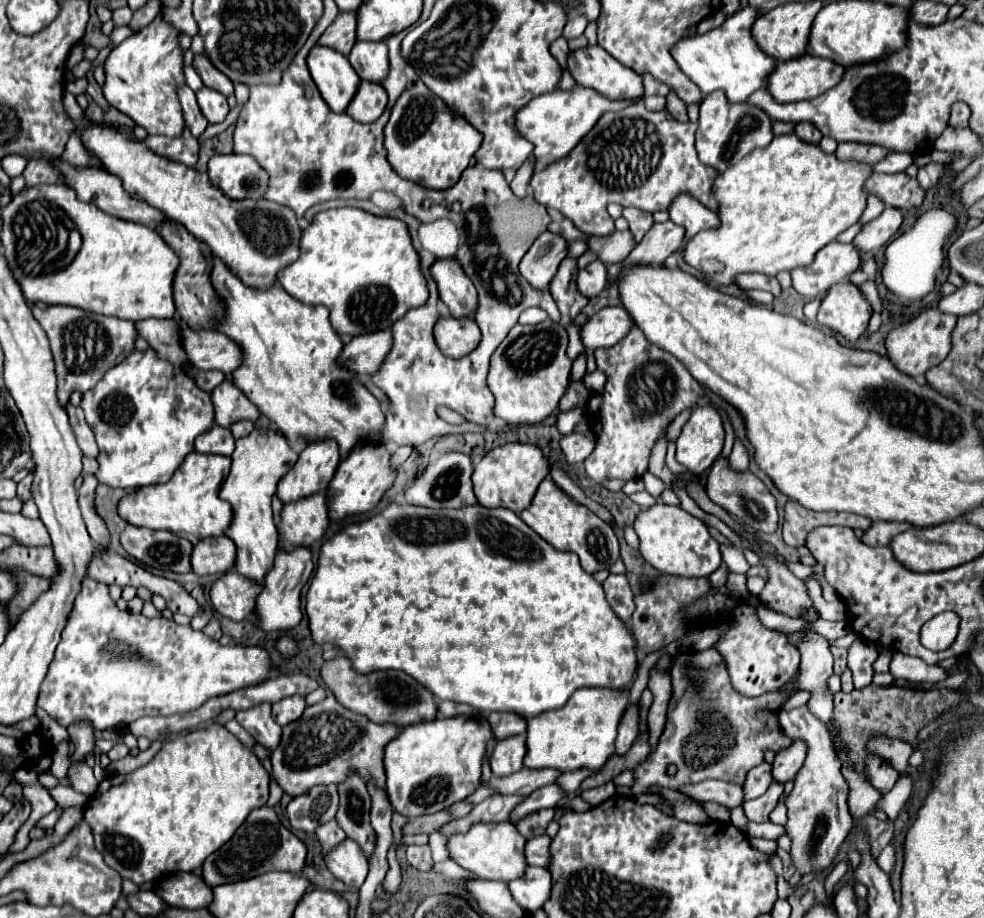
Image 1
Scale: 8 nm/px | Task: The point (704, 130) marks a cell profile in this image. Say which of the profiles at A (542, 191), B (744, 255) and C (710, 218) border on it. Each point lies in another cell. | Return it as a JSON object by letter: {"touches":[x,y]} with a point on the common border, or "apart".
{"A":{"touches":[697,153]},"B":{"touches":[747,154]},"C":"apart"}

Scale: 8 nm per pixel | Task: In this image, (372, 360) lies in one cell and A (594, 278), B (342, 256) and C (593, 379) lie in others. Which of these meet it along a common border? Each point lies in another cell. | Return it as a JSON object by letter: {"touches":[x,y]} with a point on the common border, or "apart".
{"A":"apart","B":{"touches":[372,331]},"C":"apart"}

